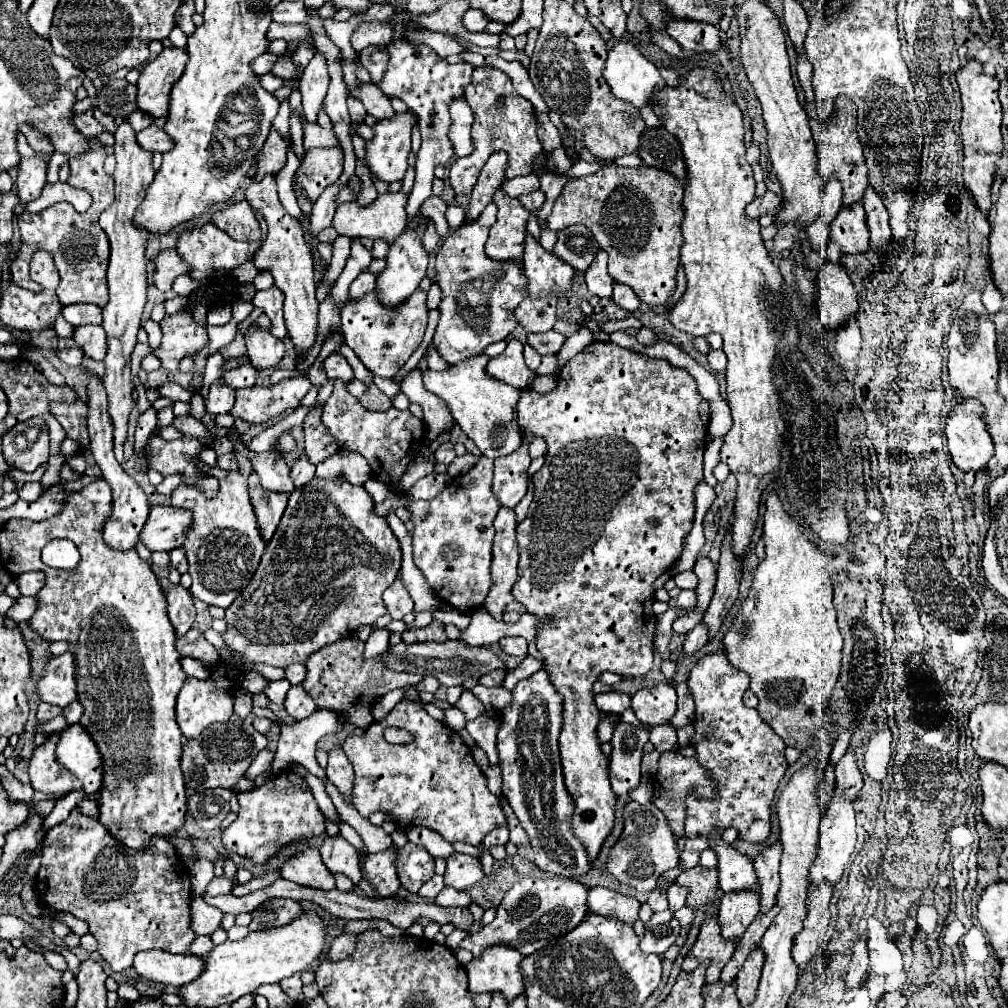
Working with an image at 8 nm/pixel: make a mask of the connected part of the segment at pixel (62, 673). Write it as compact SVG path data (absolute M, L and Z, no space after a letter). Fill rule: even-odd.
M70 652L48 662L40 684L36 686L40 700L56 706L70 706L78 700L76 692L76 658Z

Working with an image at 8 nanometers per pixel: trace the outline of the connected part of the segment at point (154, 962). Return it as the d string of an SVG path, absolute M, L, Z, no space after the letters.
M146 950L136 954L134 968L146 980L184 986L200 976L204 970L204 958L192 954L172 954L164 950Z

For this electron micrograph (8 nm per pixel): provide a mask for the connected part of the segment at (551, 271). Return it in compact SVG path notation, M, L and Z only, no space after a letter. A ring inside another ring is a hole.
M526 232L524 238L524 272L528 276L530 298L538 298L548 292L556 292L560 298L570 288L574 278L572 266L548 254L530 232Z

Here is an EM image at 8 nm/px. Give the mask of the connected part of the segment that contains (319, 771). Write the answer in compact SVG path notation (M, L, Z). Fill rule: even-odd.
M318 710L308 720L296 722L292 726L282 726L278 748L272 760L272 772L282 772L288 764L298 762L306 766L320 780L324 776L324 768L316 764L316 742L327 734L339 733L343 729L338 722L338 714L332 710Z

